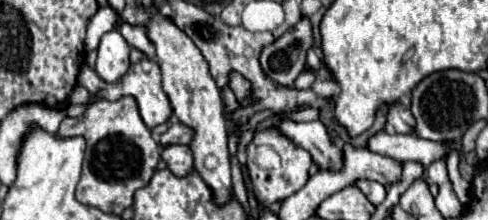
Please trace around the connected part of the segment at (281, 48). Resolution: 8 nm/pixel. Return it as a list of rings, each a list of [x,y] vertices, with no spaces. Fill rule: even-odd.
[[[301,18],[281,38],[263,48],[259,56],[263,72],[275,86],[291,86],[305,68],[305,54],[311,44],[311,24],[307,18]]]

